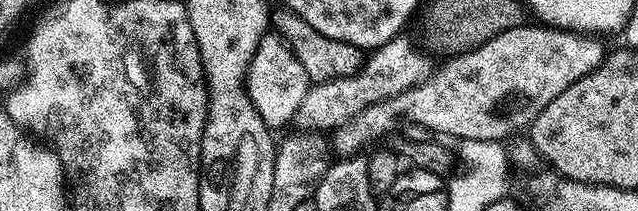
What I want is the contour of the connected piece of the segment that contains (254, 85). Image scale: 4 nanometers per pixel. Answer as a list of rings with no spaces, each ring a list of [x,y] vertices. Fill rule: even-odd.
[[[265,34],[250,66],[248,67],[248,93],[258,110],[262,122],[273,130],[284,123],[295,121],[298,106],[306,98],[310,81],[302,62],[288,49],[288,43],[279,34]]]

